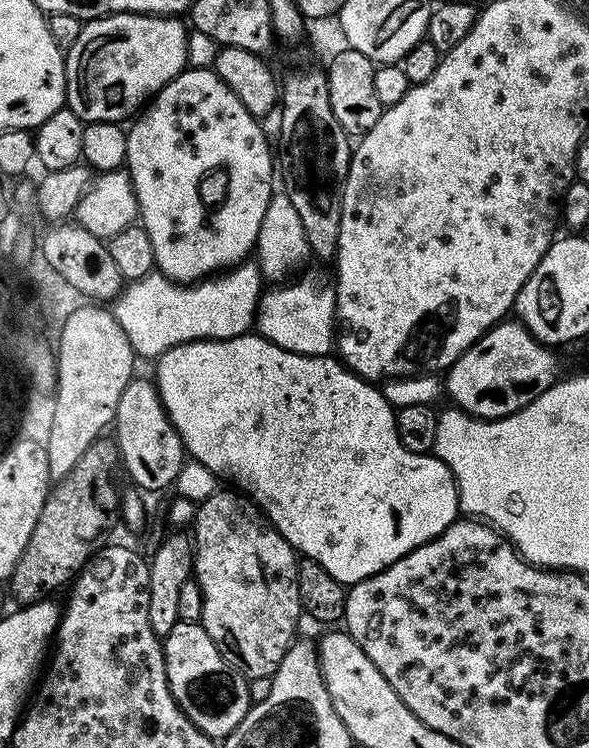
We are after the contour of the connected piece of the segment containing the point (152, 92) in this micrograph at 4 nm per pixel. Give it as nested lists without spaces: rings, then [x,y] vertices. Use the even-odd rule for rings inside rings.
[[[119,12],[87,21],[78,42],[67,48],[64,58],[67,108],[89,124],[135,117],[188,64],[189,29],[180,20],[176,16]]]

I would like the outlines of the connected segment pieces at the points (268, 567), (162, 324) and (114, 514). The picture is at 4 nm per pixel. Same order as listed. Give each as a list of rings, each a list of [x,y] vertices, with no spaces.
[[[219,490],[210,494],[208,498],[198,504],[195,509],[195,519],[190,524],[190,535],[194,545],[192,549],[192,570],[194,578],[198,582],[198,586],[202,590],[202,614],[199,623],[206,630],[206,634],[210,634],[210,638],[214,642],[214,646],[218,646],[218,650],[222,654],[222,658],[226,658],[226,662],[231,668],[236,669],[241,677],[251,678],[254,676],[270,676],[272,677],[278,670],[278,666],[282,662],[282,658],[286,654],[286,650],[297,639],[296,627],[302,621],[302,609],[300,606],[300,595],[298,594],[298,553],[296,549],[290,546],[290,542],[286,542],[286,538],[282,538],[282,534],[270,522],[270,518],[262,509],[260,509],[255,500],[250,496],[245,496],[239,490],[228,490],[225,492]]]
[[[245,262],[204,281],[191,285],[176,284],[159,272],[151,272],[140,280],[131,281],[118,295],[112,306],[112,313],[126,336],[130,339],[133,351],[139,357],[160,356],[174,345],[194,340],[227,340],[230,337],[245,335],[255,323],[255,316],[264,279],[259,266],[254,262]]]
[[[101,438],[95,440],[78,458],[78,466],[66,474],[66,478],[55,481],[54,487],[49,491],[46,502],[42,506],[42,514],[30,534],[30,542],[26,542],[26,550],[22,558],[14,566],[10,583],[12,592],[20,599],[21,605],[36,604],[39,600],[47,600],[60,587],[67,585],[87,565],[97,551],[101,543],[100,535],[111,526],[117,523],[120,510],[121,489],[116,489],[116,480],[112,477],[112,471],[118,468],[118,451],[111,439]]]

